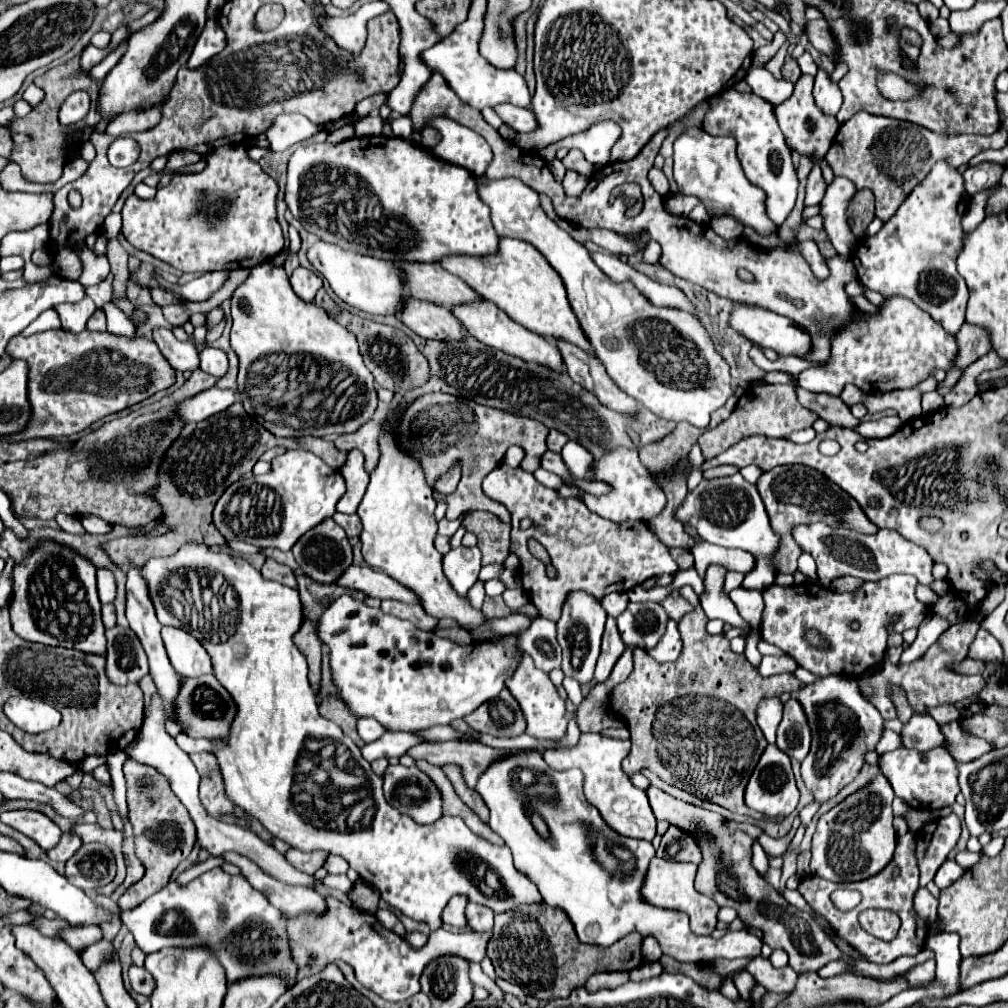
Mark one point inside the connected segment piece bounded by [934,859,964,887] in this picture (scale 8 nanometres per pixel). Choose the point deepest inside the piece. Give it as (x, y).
(950, 871)

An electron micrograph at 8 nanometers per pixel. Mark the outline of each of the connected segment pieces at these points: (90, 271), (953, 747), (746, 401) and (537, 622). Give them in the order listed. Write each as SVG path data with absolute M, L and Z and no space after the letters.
M86 245L76 247L76 253L80 255L80 259L82 259L82 263L84 263L84 271L82 271L82 275L78 277L78 283L82 283L84 287L88 287L88 285L98 285L98 283L102 283L102 281L110 275L110 265L108 265L108 261L100 261L94 253L88 251Z
M960 721L940 725L940 731L944 733L944 739L946 739L944 747L960 763L974 761L974 759L978 759L978 757L996 749L996 747L988 745L988 741L984 741L980 737L972 737L966 729L962 729Z
M752 385L744 391L744 395L738 399L736 409L732 415L722 421L718 427L708 429L706 433L700 435L698 443L702 447L704 459L712 459L718 453L726 451L734 443L738 443L744 437L750 435L766 435L766 437L788 437L792 431L812 427L816 421L816 413L802 407L796 399L796 391L790 385Z
M534 619L530 629L518 637L520 649L524 649L538 669L550 673L562 663L562 649L556 641L556 623L548 619Z

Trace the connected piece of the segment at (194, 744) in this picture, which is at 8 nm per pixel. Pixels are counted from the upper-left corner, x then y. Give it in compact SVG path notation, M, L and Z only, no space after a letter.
M180 733L180 735L176 735L176 743L178 743L178 747L182 749L182 751L186 751L188 755L192 755L192 753L200 753L200 751L208 751L208 753L212 753L212 741L214 739L190 739L188 735L184 735L184 733Z

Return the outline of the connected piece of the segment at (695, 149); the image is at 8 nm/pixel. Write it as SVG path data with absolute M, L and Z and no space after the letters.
M688 127L674 141L674 179L682 195L696 195L706 205L710 215L732 215L740 223L754 227L758 233L768 235L776 231L776 225L768 219L764 207L764 193L752 185L736 157L734 137L712 137L700 127Z

